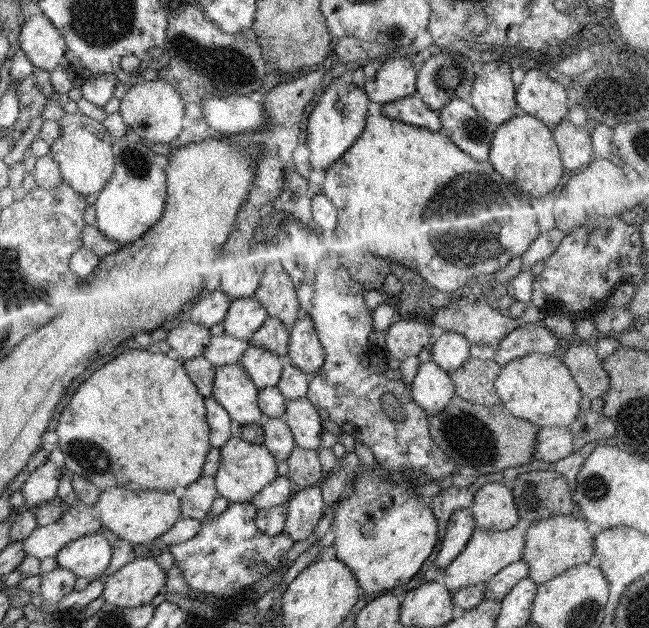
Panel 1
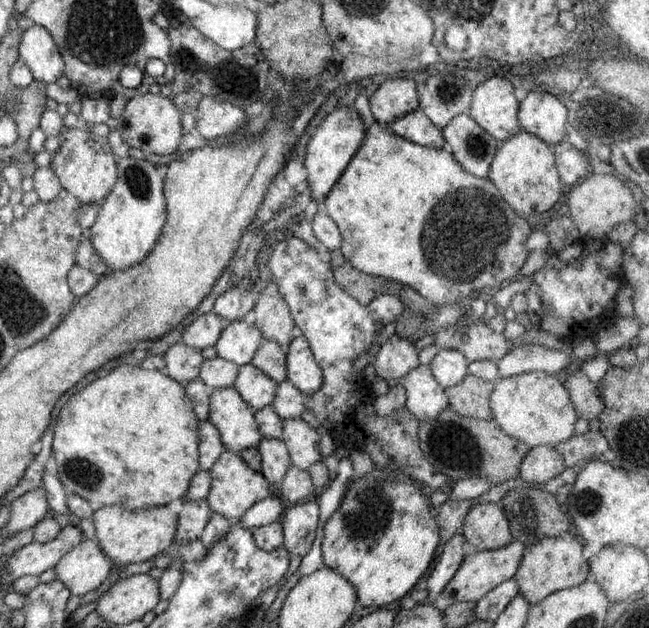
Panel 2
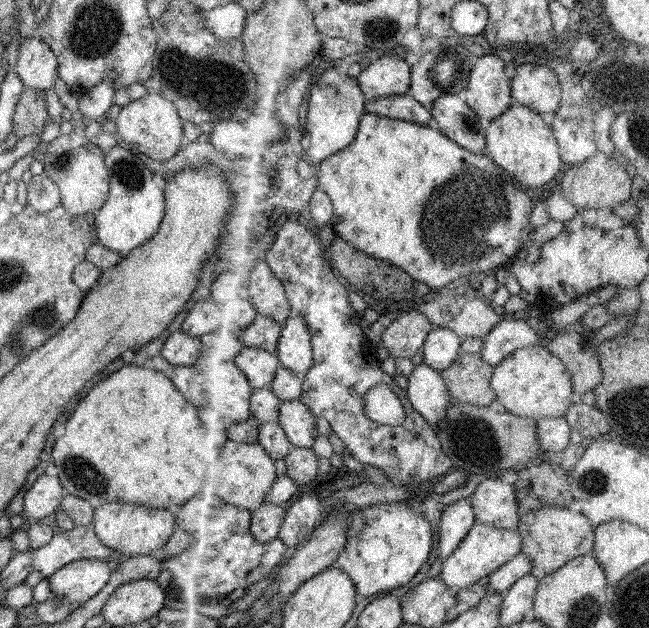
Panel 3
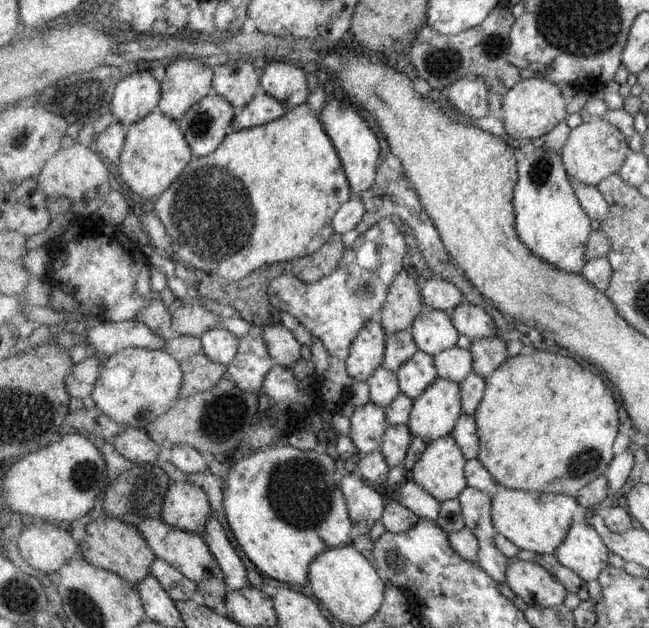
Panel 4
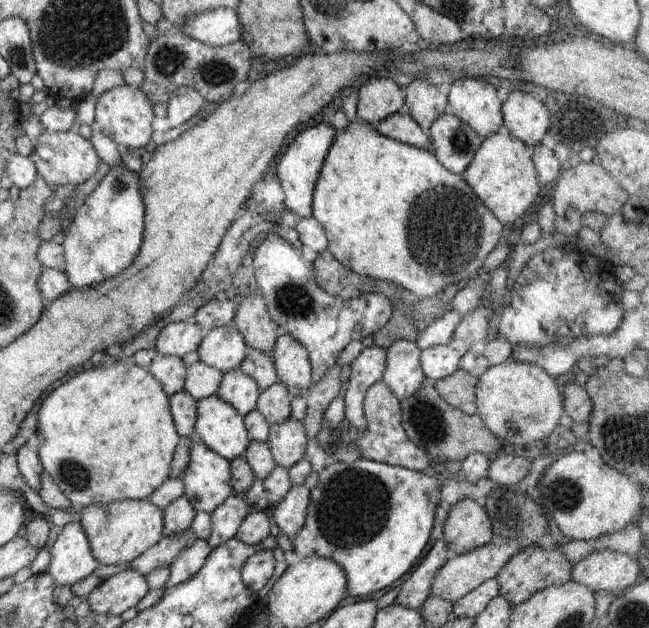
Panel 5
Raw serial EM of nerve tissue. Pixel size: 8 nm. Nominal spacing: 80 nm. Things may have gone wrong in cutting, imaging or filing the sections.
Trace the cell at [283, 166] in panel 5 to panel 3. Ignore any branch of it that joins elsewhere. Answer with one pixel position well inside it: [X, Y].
[336, 105]

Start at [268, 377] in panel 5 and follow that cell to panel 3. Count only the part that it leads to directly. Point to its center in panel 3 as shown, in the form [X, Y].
[265, 333]

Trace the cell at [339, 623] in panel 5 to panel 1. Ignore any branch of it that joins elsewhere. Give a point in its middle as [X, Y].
[382, 616]

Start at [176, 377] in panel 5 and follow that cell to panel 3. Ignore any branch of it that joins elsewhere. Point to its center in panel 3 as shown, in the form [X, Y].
[179, 350]

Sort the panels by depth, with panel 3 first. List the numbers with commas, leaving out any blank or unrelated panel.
3, 1, 2, 4, 5

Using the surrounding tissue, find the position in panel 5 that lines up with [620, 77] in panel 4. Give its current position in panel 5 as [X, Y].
[40, 86]

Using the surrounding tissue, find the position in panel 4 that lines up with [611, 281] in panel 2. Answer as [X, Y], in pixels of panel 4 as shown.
[64, 254]

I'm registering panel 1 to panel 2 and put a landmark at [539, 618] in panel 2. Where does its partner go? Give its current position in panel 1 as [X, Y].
[544, 603]

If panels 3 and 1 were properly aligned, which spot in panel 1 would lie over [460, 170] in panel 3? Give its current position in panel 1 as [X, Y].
[463, 173]

